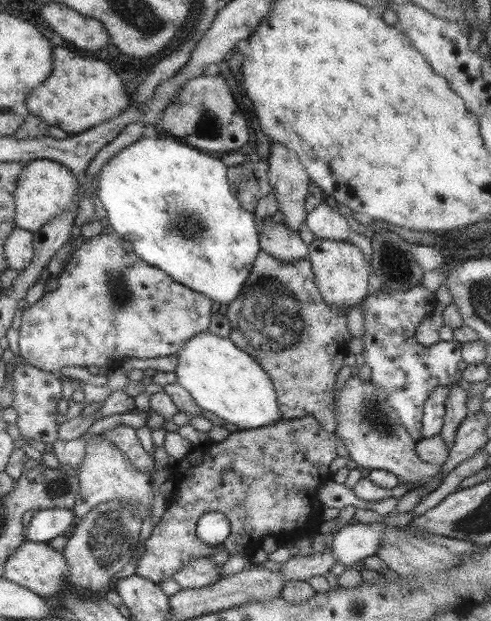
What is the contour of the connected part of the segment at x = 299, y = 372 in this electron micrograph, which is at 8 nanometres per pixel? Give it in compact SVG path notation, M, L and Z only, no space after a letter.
M260 251L252 264L248 279L240 288L240 295L228 304L225 317L230 325L228 338L250 354L272 380L280 409L280 421L310 416L321 422L325 430L335 421L333 395L337 381L341 381L341 369L345 369L345 357L349 357L349 345L353 335L347 332L345 316L351 308L329 306L317 289L313 267L308 258L282 262L271 254Z

